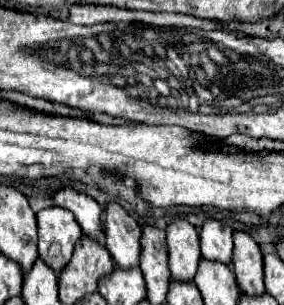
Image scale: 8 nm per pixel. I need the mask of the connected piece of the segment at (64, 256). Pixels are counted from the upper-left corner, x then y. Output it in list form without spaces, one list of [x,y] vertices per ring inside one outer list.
[[[47,207],[37,213],[39,227],[39,259],[47,263],[55,275],[61,275],[71,259],[77,239],[83,235],[75,217],[61,207]]]

